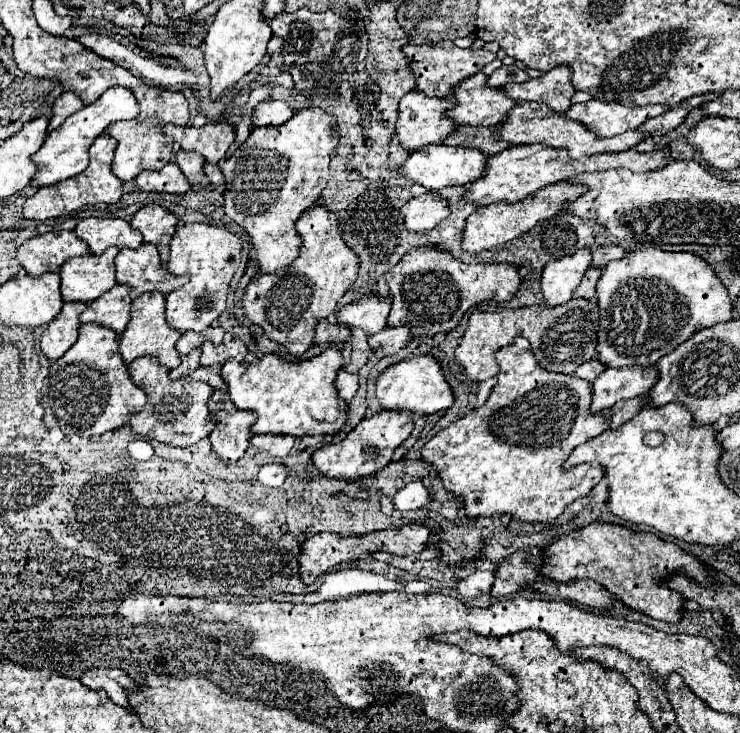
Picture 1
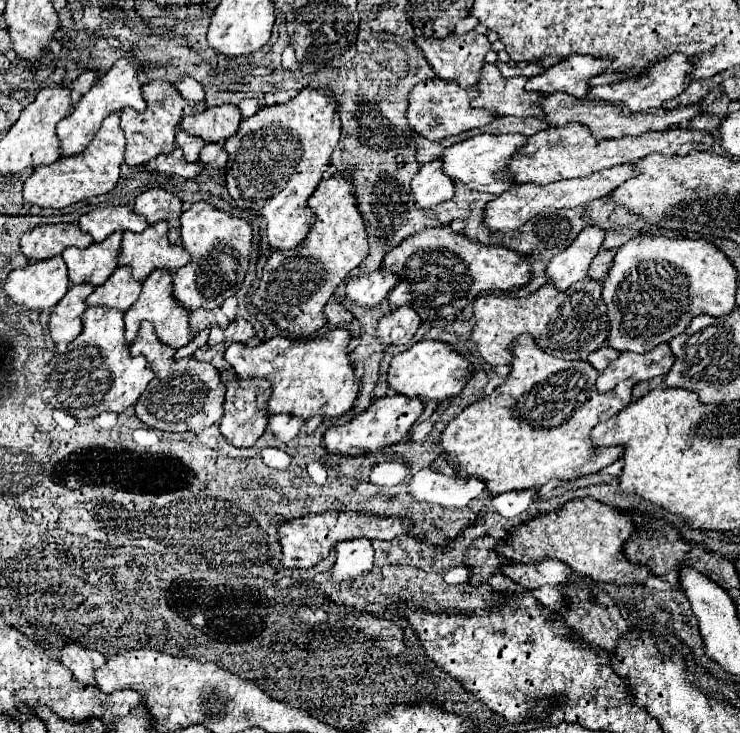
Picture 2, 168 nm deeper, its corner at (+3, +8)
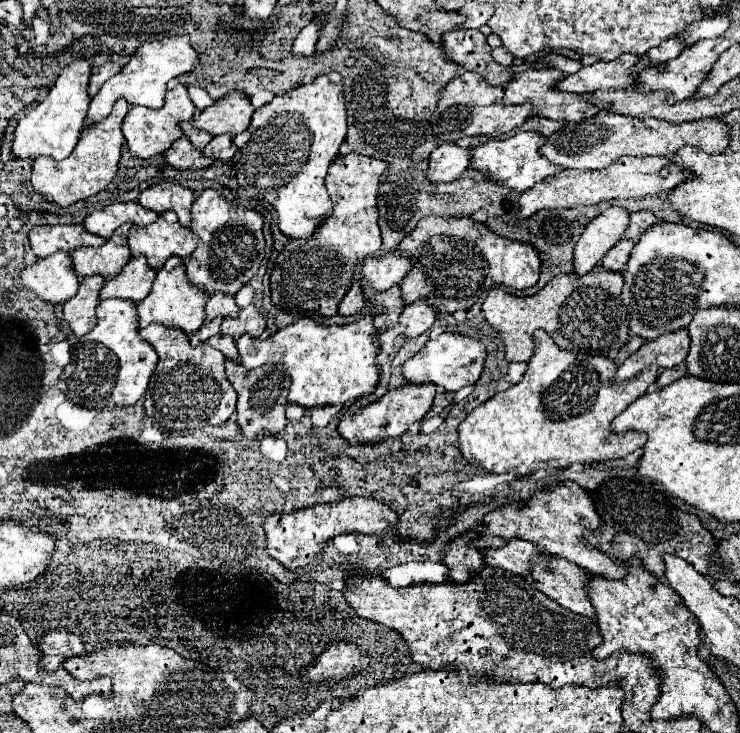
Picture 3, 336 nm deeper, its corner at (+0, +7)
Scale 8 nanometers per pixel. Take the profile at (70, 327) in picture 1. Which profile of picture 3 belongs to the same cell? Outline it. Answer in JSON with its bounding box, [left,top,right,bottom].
[63,274,105,336]

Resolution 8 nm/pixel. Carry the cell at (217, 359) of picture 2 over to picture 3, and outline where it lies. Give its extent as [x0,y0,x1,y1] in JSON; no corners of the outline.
[207,334,239,362]

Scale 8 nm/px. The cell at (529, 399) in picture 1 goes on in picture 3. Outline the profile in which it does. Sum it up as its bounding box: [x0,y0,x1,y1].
[459,330,659,476]

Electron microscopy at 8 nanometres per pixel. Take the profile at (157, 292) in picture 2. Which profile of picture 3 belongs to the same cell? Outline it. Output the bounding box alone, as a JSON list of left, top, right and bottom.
[137,256,209,334]

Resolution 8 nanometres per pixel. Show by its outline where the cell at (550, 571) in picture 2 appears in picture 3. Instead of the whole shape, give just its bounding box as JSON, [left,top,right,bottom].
[483,540,537,576]

